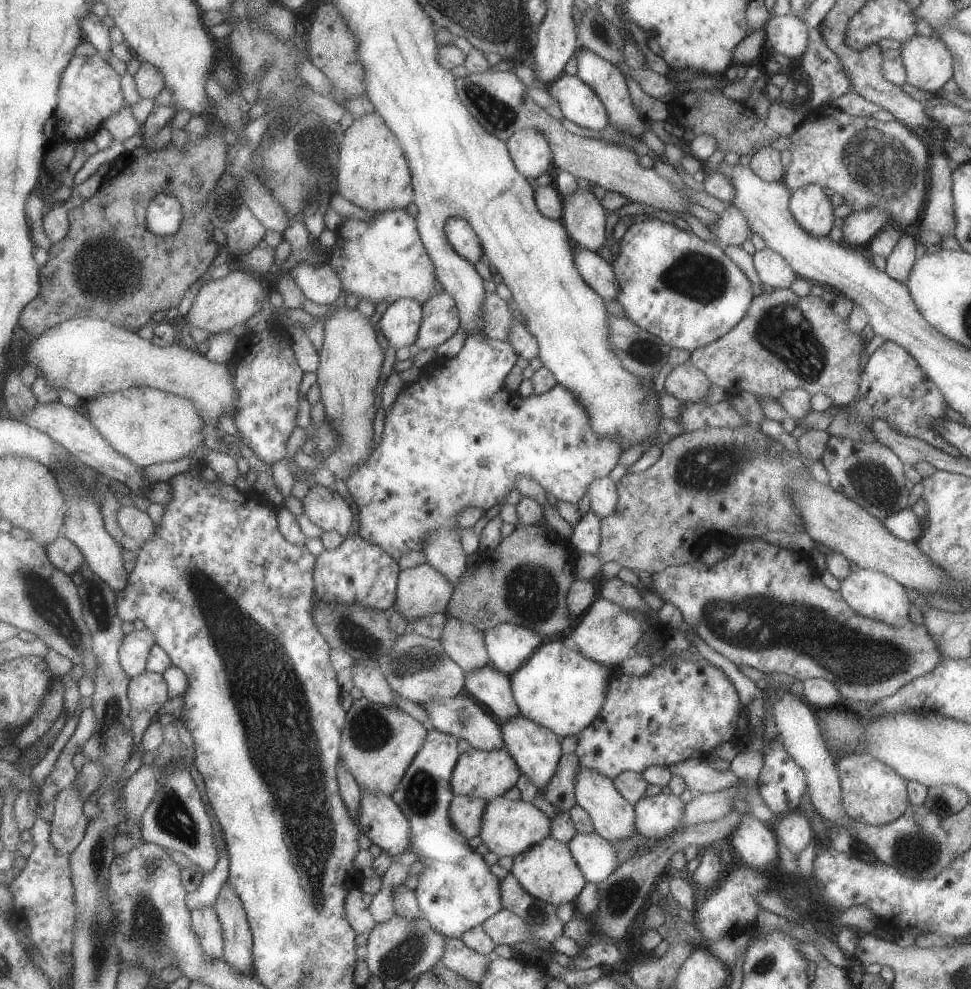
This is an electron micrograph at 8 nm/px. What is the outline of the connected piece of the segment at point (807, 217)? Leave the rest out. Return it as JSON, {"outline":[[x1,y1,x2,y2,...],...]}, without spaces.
{"outline":[[806,184,791,191,790,212,804,232,816,238,826,238,834,227,830,192,818,184]]}

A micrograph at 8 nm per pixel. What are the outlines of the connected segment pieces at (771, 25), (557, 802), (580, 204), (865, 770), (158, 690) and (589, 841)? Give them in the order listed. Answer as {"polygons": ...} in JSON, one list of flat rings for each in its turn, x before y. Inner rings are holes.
{"polygons":[[[772,14,764,26,769,51,788,58,801,57,806,52,809,34,807,23,798,17]],[[577,751,565,754,554,780,543,794,546,800,561,811,571,811,578,806,578,778,582,774,582,761]],[[577,188,574,194,565,196,563,220,576,244,599,252,606,244,606,218,604,207,593,192]],[[853,754,841,758,838,774,842,788,842,806,854,821,869,825,885,825,898,820,911,804,907,793,907,780,898,776,890,766,867,754]],[[146,671,140,676,132,677,130,698,132,718,136,728,134,752,138,752,138,748,142,746,142,738,152,724,152,719,161,714,163,708,172,700,169,682,162,673]],[[578,833,569,845,586,874,586,880,592,884,604,882,621,865,612,844,598,833]]]}

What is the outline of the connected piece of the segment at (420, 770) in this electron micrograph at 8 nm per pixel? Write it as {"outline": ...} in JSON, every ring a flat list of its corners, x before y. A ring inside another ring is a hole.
{"outline":[[430,727,429,740,411,763,401,787,394,798,405,809,414,830,414,844,410,851,420,854,425,865,417,888,423,912,432,926,448,939,463,938,472,928,484,924,502,909,502,881,490,868,488,860,476,852,470,838,462,834,450,818,455,799,452,779,461,762,460,738]]}

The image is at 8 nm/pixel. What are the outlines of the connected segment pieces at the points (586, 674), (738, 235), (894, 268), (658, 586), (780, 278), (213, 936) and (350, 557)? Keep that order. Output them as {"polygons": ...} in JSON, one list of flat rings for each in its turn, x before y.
{"polygons":[[[568,639,548,640,513,674,514,694,523,714,557,732,562,738,577,736,601,714,615,667,594,661]],[[736,206,726,207,717,221,705,225,714,235,717,242,724,246,741,246,751,234,751,228,746,217]],[[902,231,896,248,887,258,886,274,890,278,906,284,906,280,914,268,914,262,916,262,916,240,914,240,914,236]],[[762,538,742,542,734,549,735,551,731,556,712,566,704,564,699,558,689,561,686,564,669,566,662,572,654,573,651,576,653,588,649,589,646,587,645,589,654,592,654,594,657,594,665,602,674,604,683,614,685,624,690,626,693,631,696,631,708,646,711,646,718,654,726,657,735,665,746,664,746,666,752,666,752,668,760,670,765,675,772,674,772,672,788,674,788,676,795,678,796,681,805,681,812,677,822,678,822,680,828,680,828,682,834,684,844,699,860,700,860,702,875,702,883,698,888,698,889,696,894,696,894,693,898,692,902,686,906,686,906,684,912,682,915,678,924,676,926,673,934,670,937,664,943,660,942,654,938,650,938,645,932,640,932,635,928,632,926,625,908,621,902,628,894,628,894,626,890,626,889,624,882,624,882,622,858,614,842,598,840,591,830,590,822,582,820,573,811,561,808,552,803,550,797,551,792,548,788,549,780,544,771,544]],[[771,248,756,251,753,263,762,283,770,284,772,288,790,289,792,282,798,278,788,261]],[[214,906,196,908,193,910,193,923,198,936,201,937,206,956,210,956,212,960,225,958,225,926,222,924,217,908]],[[359,532,346,537,342,548,336,550,326,549,317,558,318,599,328,602,340,602,340,604,364,604,372,610,384,610,390,613,396,606,399,592,399,578,401,572,400,563,385,548,366,540]]]}

